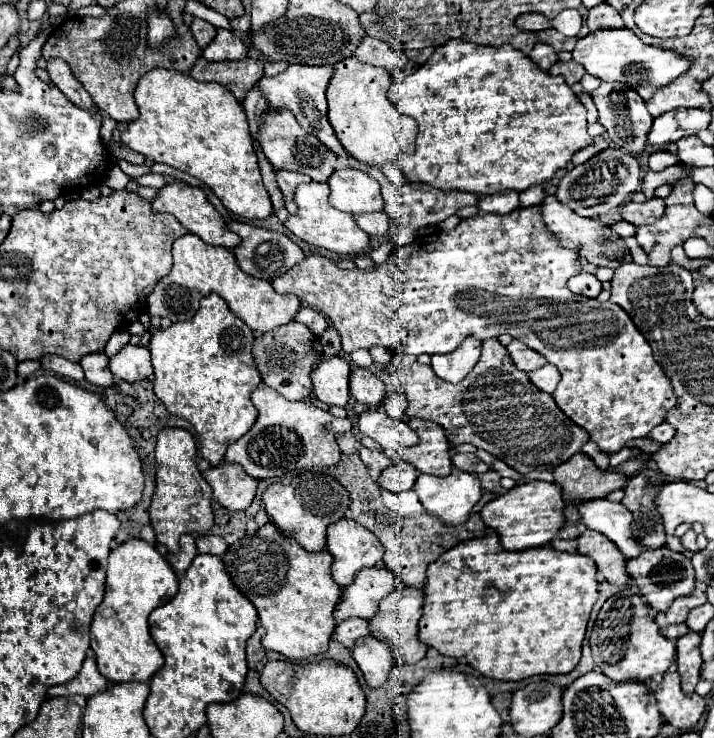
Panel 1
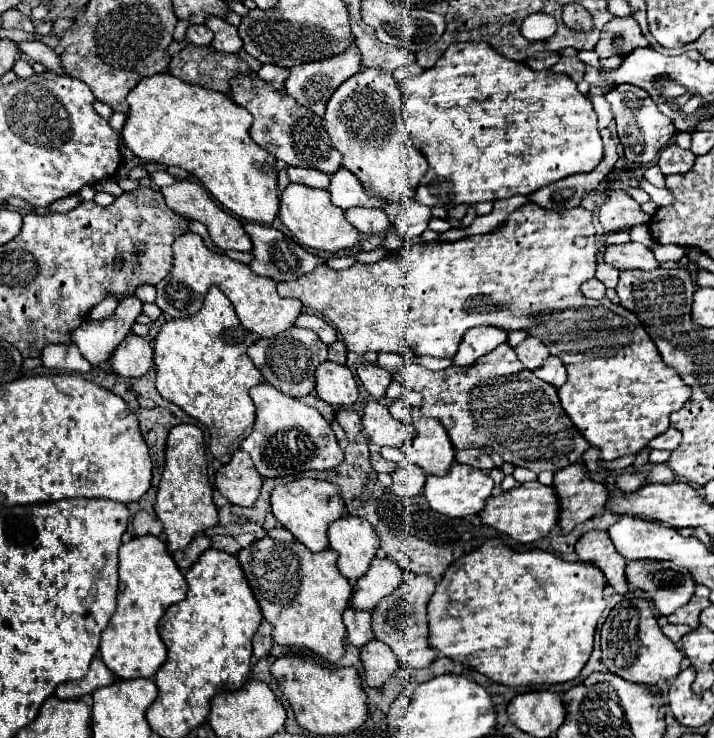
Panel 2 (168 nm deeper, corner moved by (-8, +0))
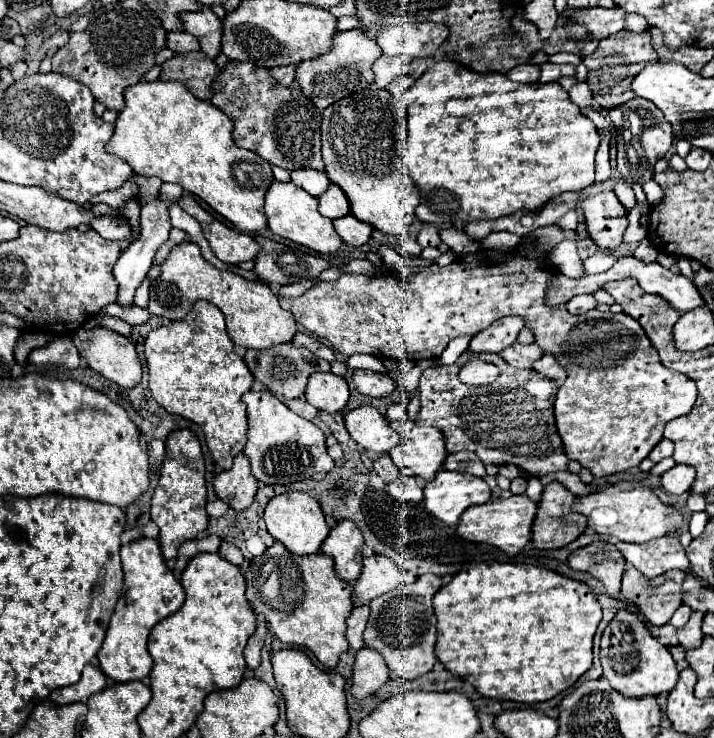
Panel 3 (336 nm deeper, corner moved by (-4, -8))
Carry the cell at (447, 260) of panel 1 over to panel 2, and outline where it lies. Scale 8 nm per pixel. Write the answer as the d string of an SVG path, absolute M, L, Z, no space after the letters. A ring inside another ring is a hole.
M524 204L522 208L518 208L516 212L512 212L508 216L508 220L498 226L494 232L490 234L480 234L480 236L468 236L456 242L422 242L422 244L412 244L412 246L405 246L395 251L389 252L385 258L380 262L374 264L352 264L346 270L332 270L326 264L318 266L316 270L312 270L310 274L304 274L292 282L282 282L278 284L278 294L280 296L290 296L290 298L298 298L306 308L312 308L314 312L322 314L324 318L328 318L338 332L344 336L344 344L350 352L356 354L364 354L368 350L372 352L396 352L402 358L416 356L416 354L428 354L428 356L436 356L436 358L452 358L458 350L458 344L464 336L464 332L472 326L478 324L492 324L504 330L524 330L530 336L542 340L542 344L546 344L546 348L550 350L550 354L558 356L568 370L568 380L564 386L558 388L560 394L560 404L564 408L564 412L570 416L572 424L578 428L578 432L584 434L586 442L590 442L590 446L596 446L600 450L600 458L602 460L616 460L620 456L626 454L638 454L642 448L648 446L648 442L652 438L656 438L658 434L662 434L670 422L670 414L680 410L688 400L690 400L690 386L686 386L680 378L680 374L666 366L664 360L660 358L660 352L656 348L656 344L652 342L652 338L648 336L648 332L642 328L640 320L626 308L612 304L608 300L586 300L580 294L580 284L588 278L594 276L594 268L596 268L596 252L598 252L598 242L596 242L596 230L592 224L592 212L582 210L582 206L572 208L572 210L560 210L560 212L552 212L552 210L544 210L536 204Z

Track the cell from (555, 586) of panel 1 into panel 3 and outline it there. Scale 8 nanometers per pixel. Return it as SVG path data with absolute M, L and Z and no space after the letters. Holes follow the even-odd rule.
M476 562L472 566L468 566L466 570L458 572L450 584L442 586L438 590L438 594L434 594L432 600L434 606L434 614L436 614L436 632L438 632L438 640L436 640L436 658L444 664L446 670L450 670L454 676L460 676L462 680L468 680L482 696L486 698L496 698L496 700L514 700L514 702L544 702L554 698L556 694L564 692L566 688L570 688L590 666L592 666L592 638L596 632L596 626L602 618L602 610L598 604L596 594L592 592L592 588L584 582L566 578L554 570L548 568L540 568L532 564L511 564L508 562Z

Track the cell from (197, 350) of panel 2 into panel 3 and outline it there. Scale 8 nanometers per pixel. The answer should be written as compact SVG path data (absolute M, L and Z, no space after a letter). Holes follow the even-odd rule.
M198 300L190 312L192 314L186 320L170 322L168 326L160 326L146 336L144 354L146 354L148 372L150 372L150 392L154 400L160 406L164 406L168 412L178 414L186 420L192 420L194 424L202 426L204 432L208 430L208 434L204 434L208 450L214 462L222 470L228 470L232 466L234 456L242 452L246 444L248 426L246 426L246 404L242 402L242 394L246 394L252 388L254 376L248 370L244 358L236 354L234 350L234 342L230 340L226 332L224 314L206 300Z

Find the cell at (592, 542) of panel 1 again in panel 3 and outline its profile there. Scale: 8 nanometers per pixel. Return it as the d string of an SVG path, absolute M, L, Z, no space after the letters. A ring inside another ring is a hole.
M596 540L588 546L578 548L568 556L568 564L574 570L584 570L598 578L606 586L606 594L618 598L626 560L612 542Z

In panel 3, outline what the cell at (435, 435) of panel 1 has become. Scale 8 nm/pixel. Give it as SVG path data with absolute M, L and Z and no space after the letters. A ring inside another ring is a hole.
M410 420L392 422L390 424L398 436L400 442L390 450L390 456L398 468L412 470L418 478L432 482L436 472L442 468L448 452L444 448L442 432L434 428L418 426Z

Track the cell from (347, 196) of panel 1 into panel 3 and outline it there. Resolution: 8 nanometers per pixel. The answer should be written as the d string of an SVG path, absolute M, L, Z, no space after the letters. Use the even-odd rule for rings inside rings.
M330 184L330 188L318 198L320 206L318 210L326 216L326 218L342 218L346 214L350 214L350 202L346 198L346 194L342 192L342 188L338 184Z

